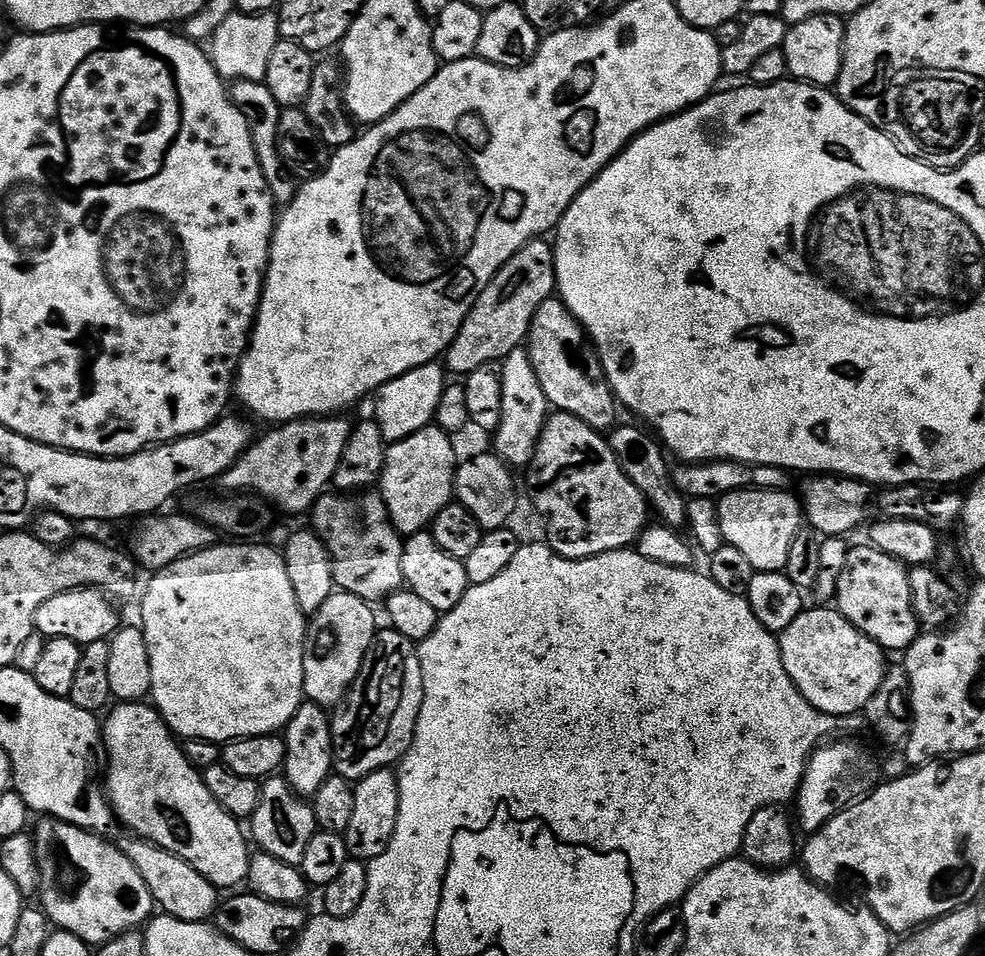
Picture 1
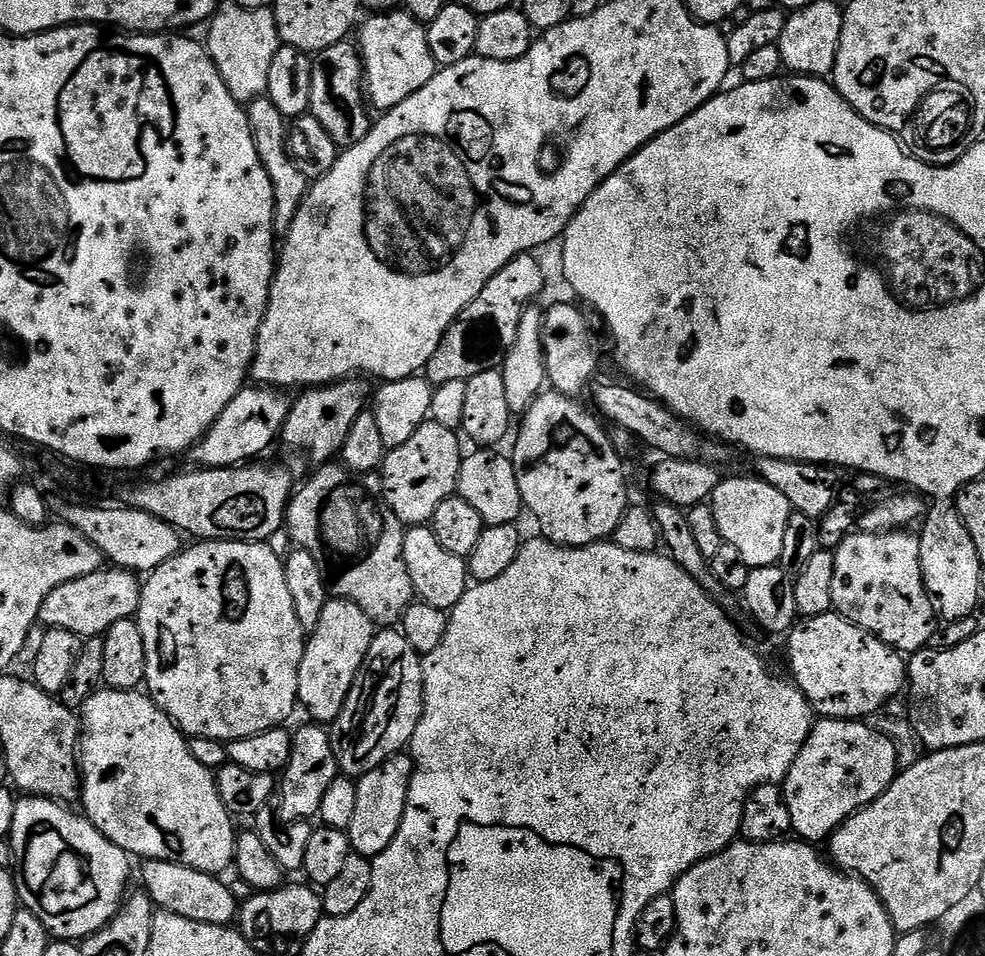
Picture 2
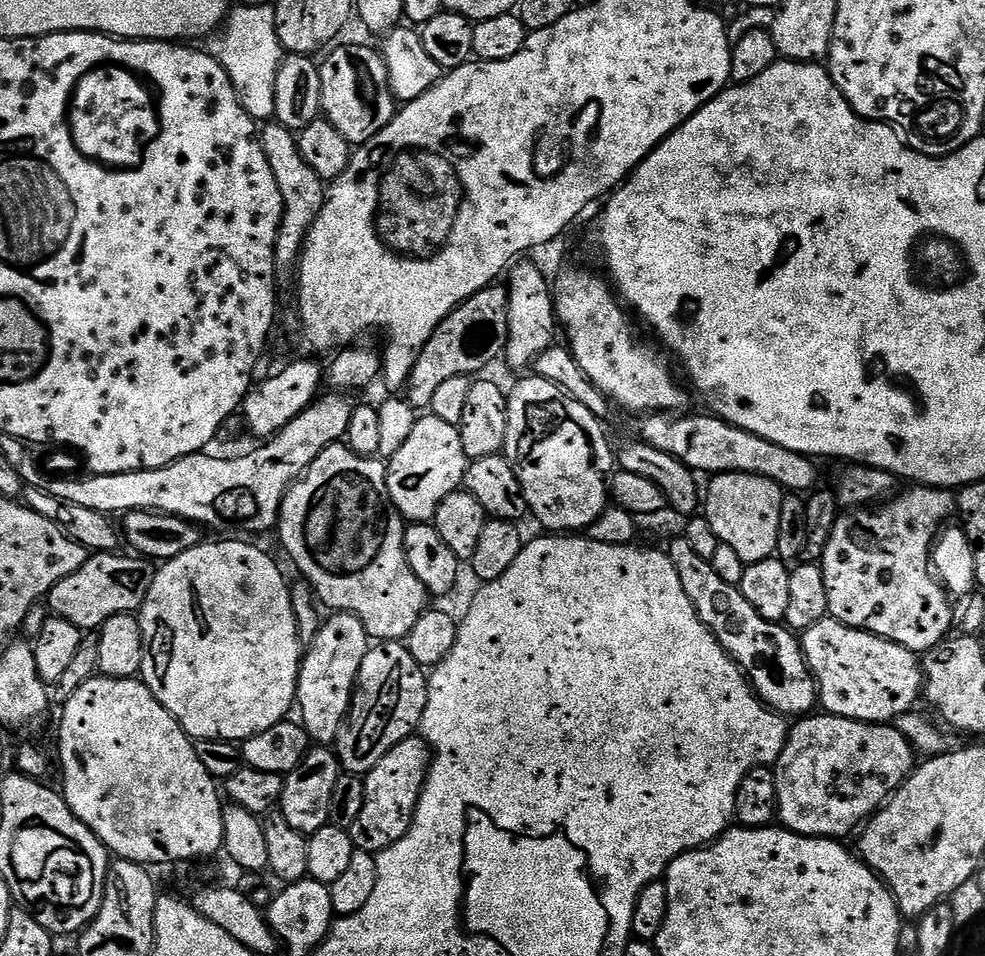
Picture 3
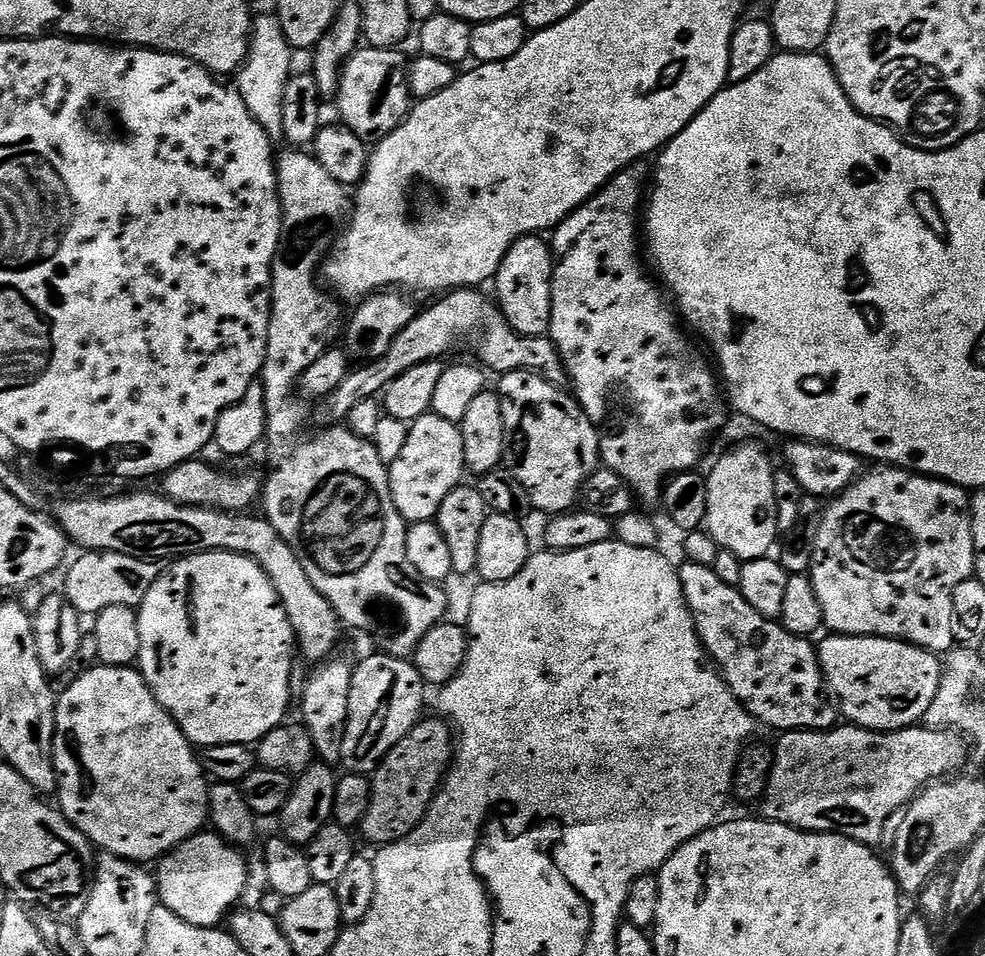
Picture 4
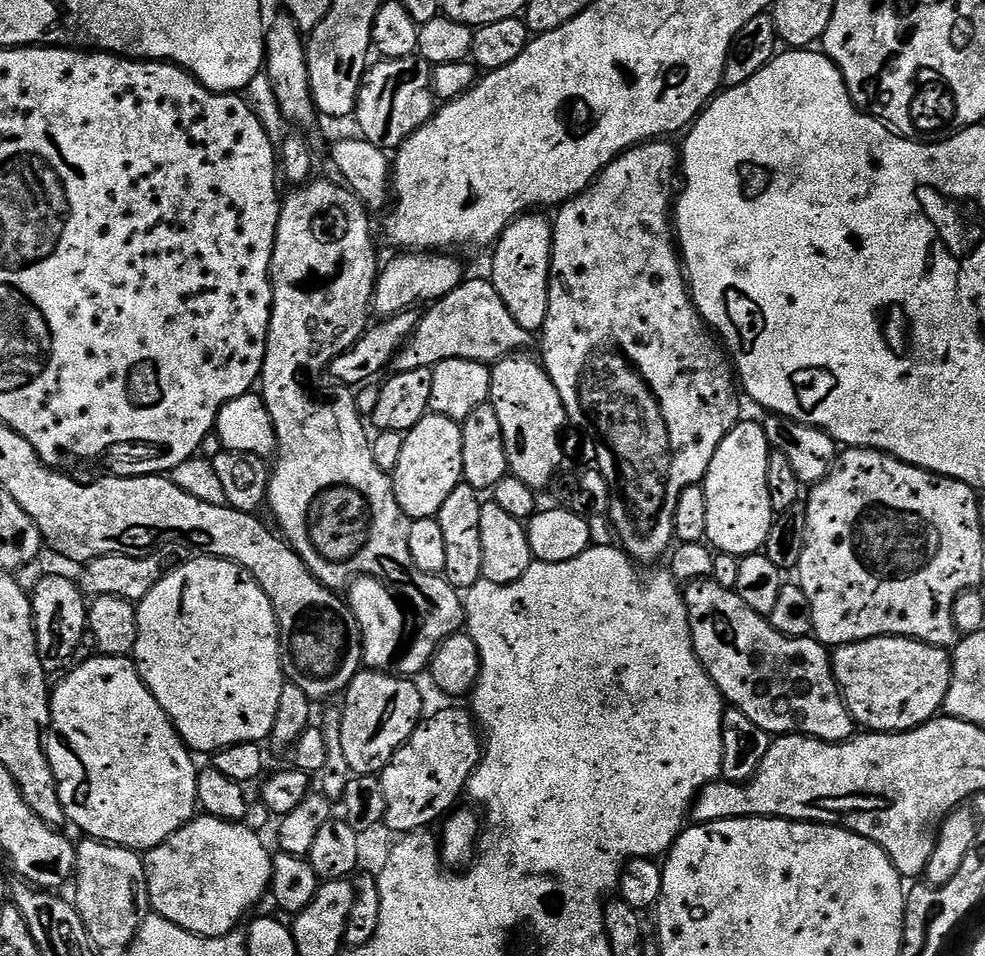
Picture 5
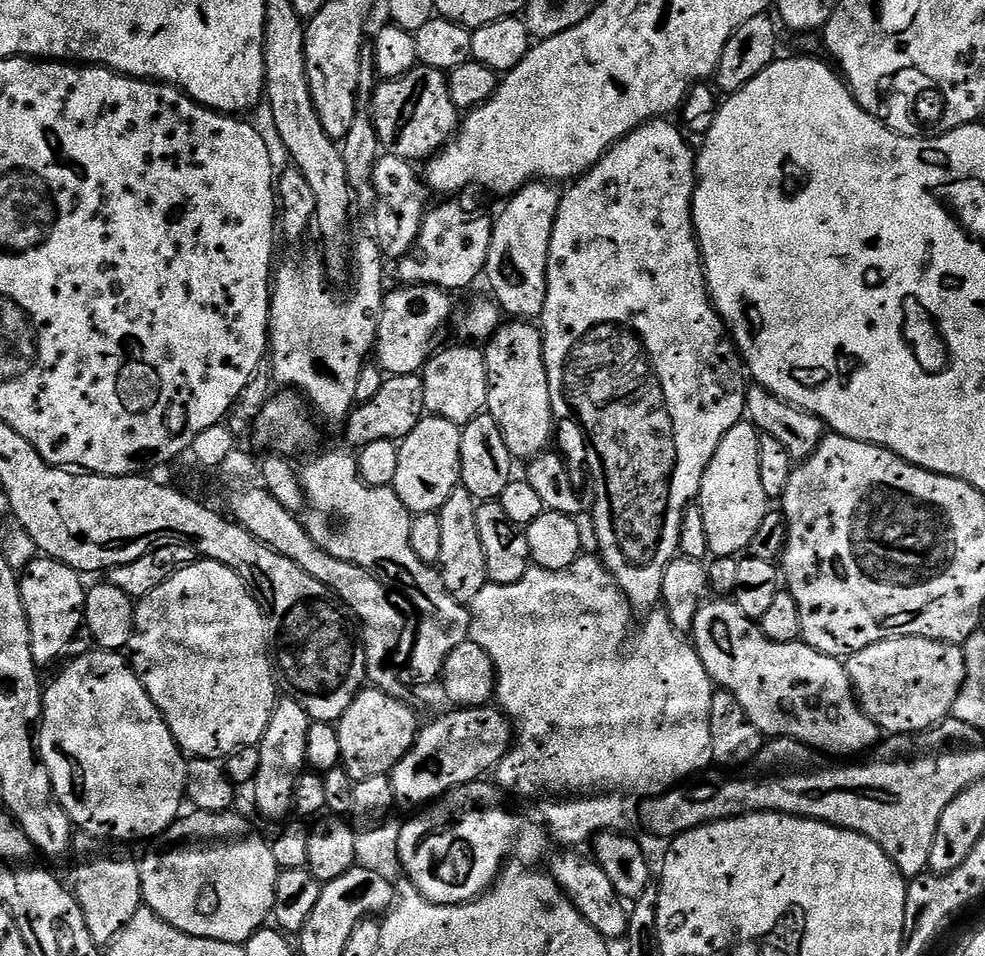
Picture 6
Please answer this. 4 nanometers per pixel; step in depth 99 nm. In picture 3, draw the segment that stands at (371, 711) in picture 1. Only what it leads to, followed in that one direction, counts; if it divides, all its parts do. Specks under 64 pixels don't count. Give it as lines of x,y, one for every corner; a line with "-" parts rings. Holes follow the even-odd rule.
380,642
369,647
366,658
362,658
362,670
358,670
356,689
352,691
352,705
348,717
340,728
340,737
334,751
340,757
340,767
348,774
366,774
388,751
420,727
420,719
428,701
428,676
425,669
410,654
407,646
400,642

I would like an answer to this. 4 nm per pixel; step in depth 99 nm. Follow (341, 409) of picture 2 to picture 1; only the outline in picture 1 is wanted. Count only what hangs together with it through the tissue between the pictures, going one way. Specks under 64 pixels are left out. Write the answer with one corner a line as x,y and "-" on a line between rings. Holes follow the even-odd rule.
347,415
314,416
303,420
290,420
286,424
273,427
260,441
249,443
248,449
241,454
226,470
222,477
224,492
228,494
251,494
280,512
289,512
292,516
300,516
311,511
313,505
334,478
334,470
338,470
338,462
342,462
342,450
346,450
346,442
350,438
354,424
347,420

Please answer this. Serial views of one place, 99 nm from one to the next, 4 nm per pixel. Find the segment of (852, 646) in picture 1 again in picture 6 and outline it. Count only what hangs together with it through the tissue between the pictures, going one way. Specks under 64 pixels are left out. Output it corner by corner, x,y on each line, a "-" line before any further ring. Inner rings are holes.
895,636
882,642
874,642
874,646
866,646
866,650
858,650
853,656
847,657
846,667
860,707
888,734
927,732
929,728
949,719
966,678
966,658
961,645
921,636

